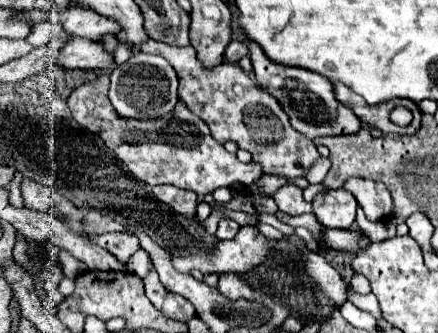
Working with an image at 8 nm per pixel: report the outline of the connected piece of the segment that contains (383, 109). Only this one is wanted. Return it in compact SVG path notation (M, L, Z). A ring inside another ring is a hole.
M334 81L334 95L340 103L344 103L346 107L350 107L358 119L362 123L368 123L368 125L374 125L378 129L382 129L382 133L398 133L398 135L410 135L410 133L416 133L420 129L420 117L422 117L422 111L418 109L418 105L414 101L408 101L408 99L396 99L396 101L386 101L386 103L380 103L380 105L368 105L360 95L352 93L344 83L340 81ZM396 105L404 105L412 111L414 119L408 127L398 127L390 121L390 111L396 107Z

